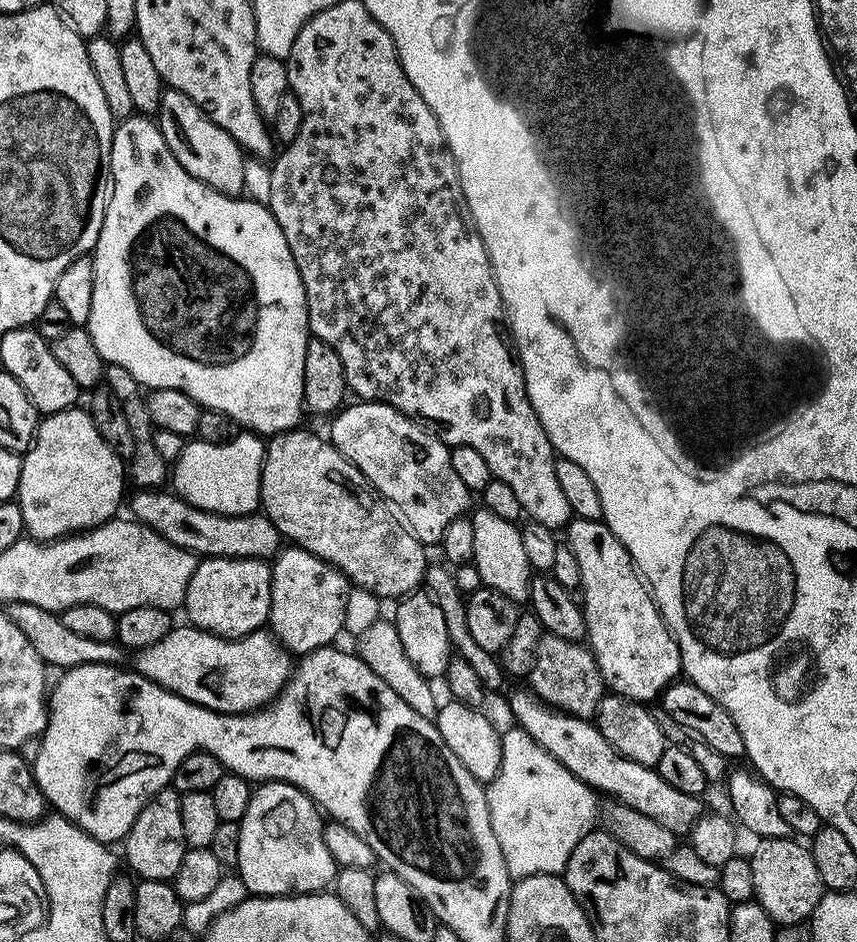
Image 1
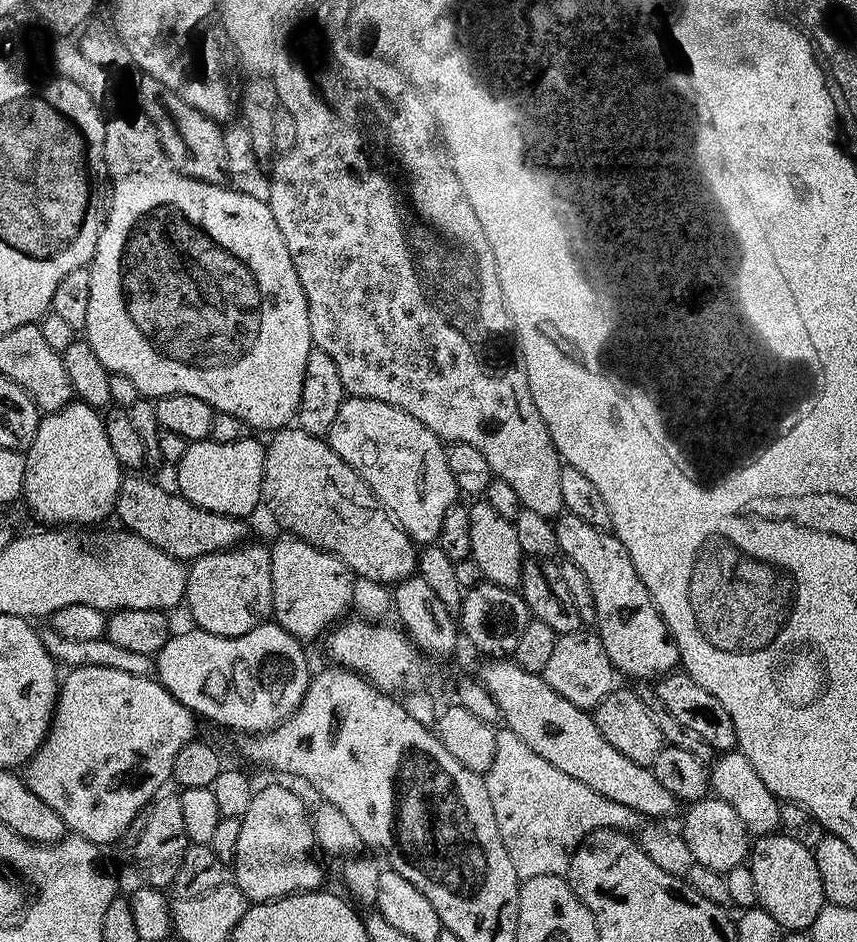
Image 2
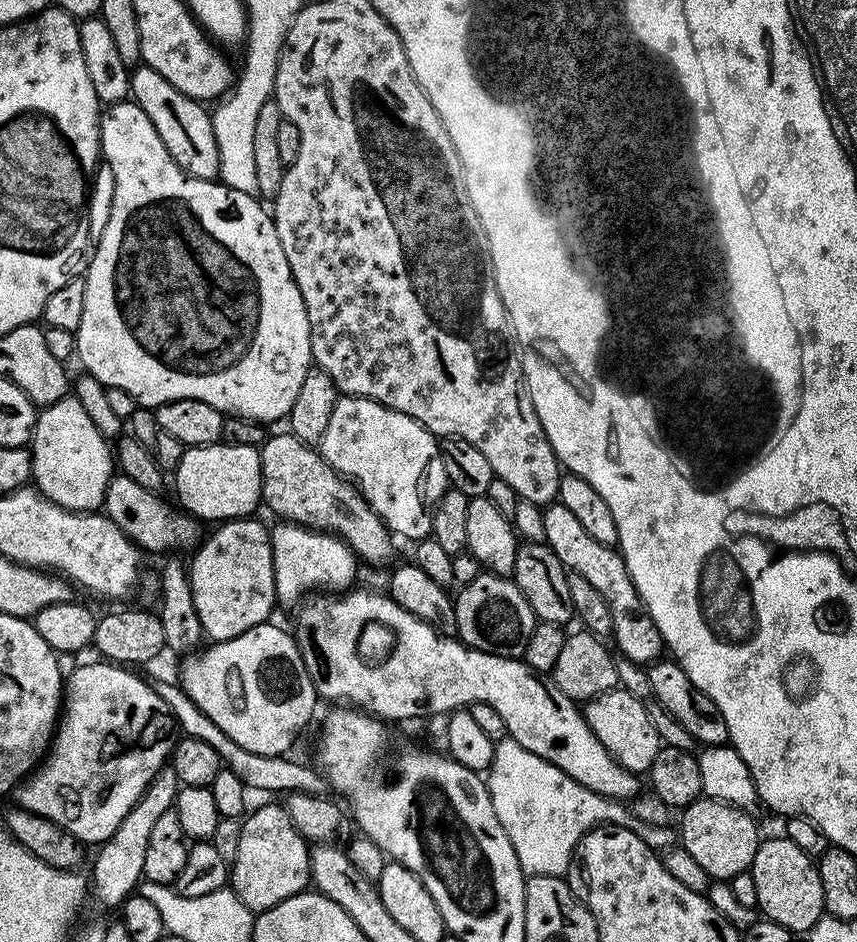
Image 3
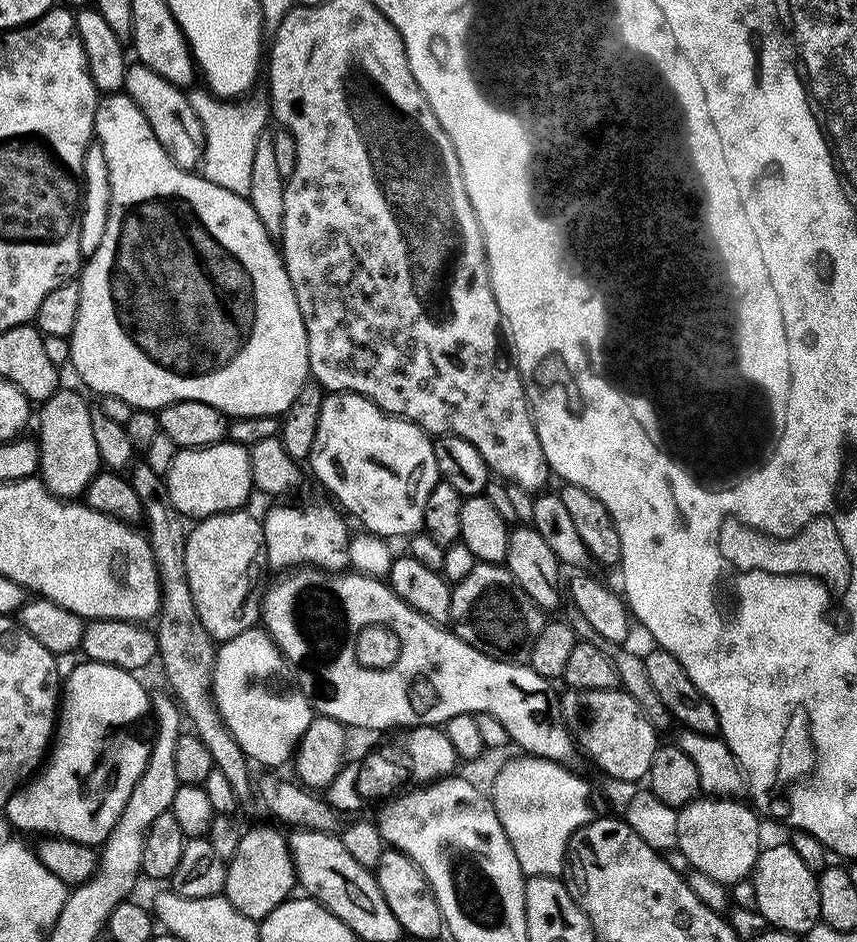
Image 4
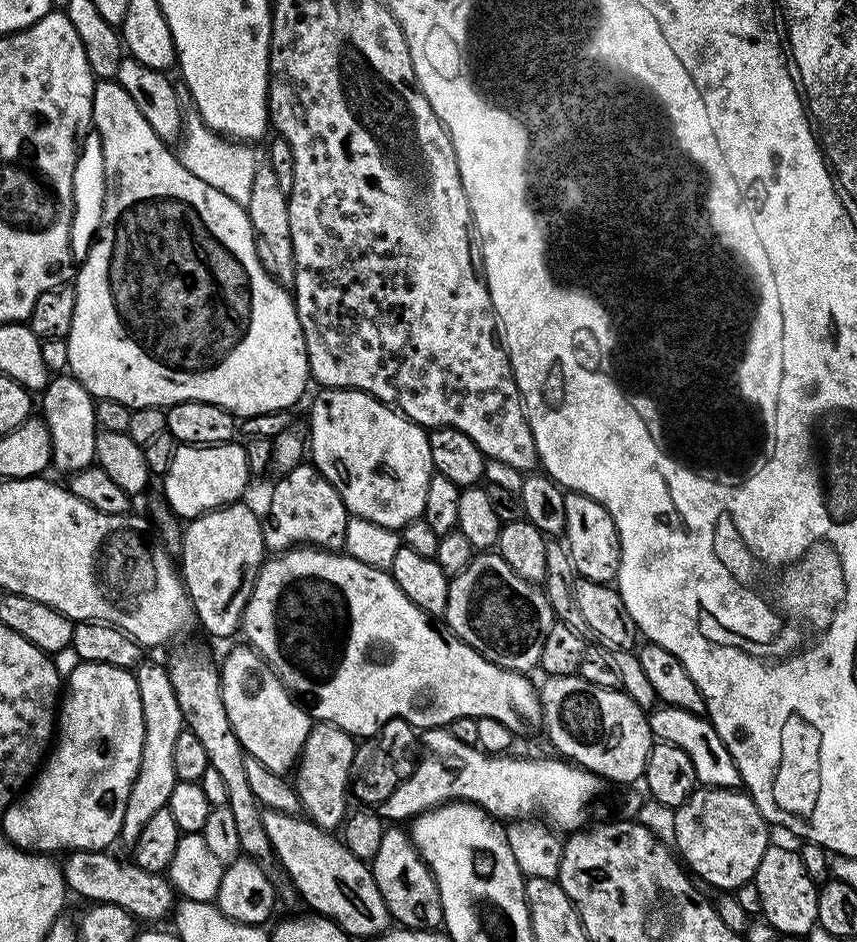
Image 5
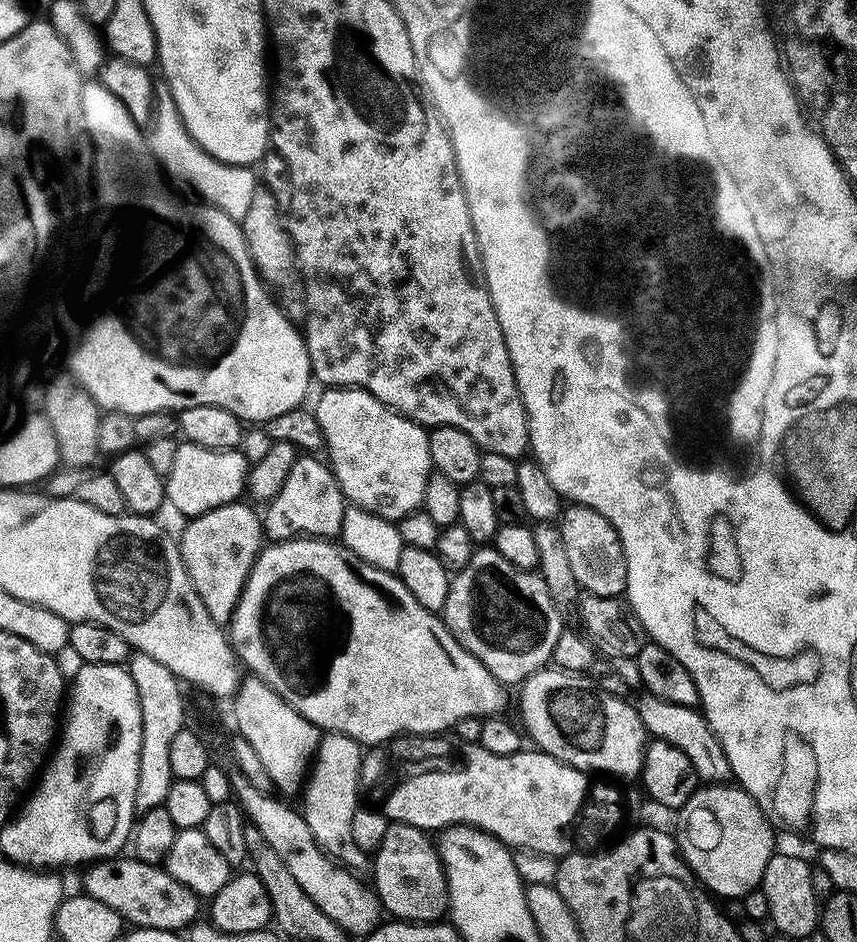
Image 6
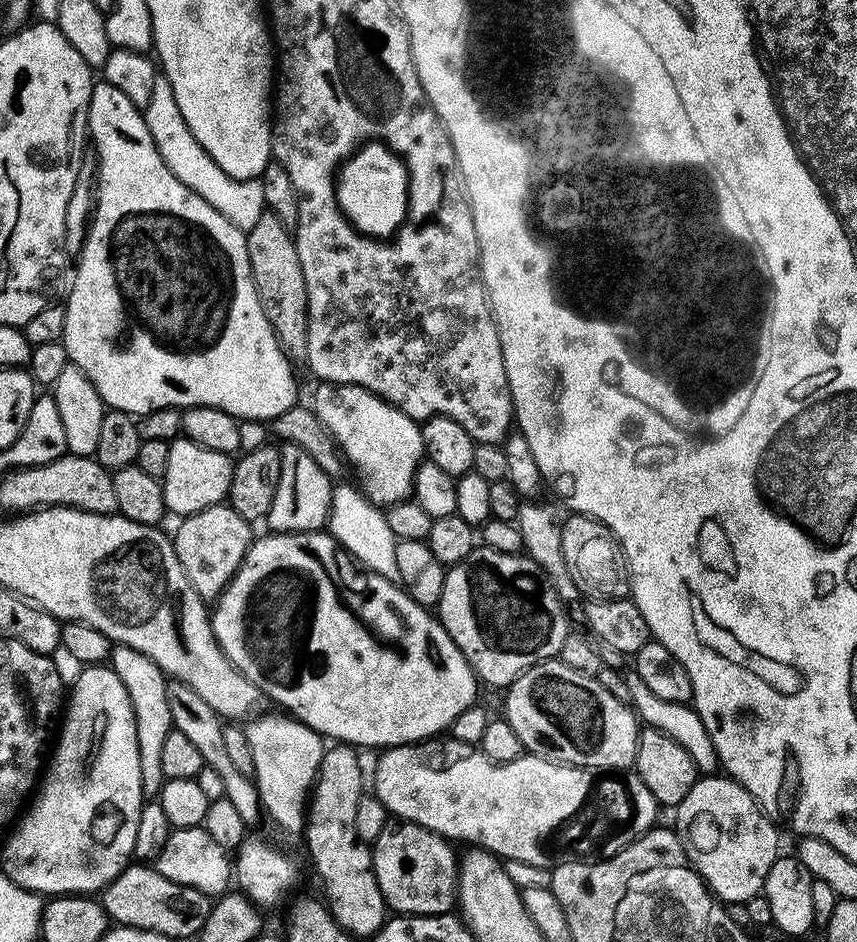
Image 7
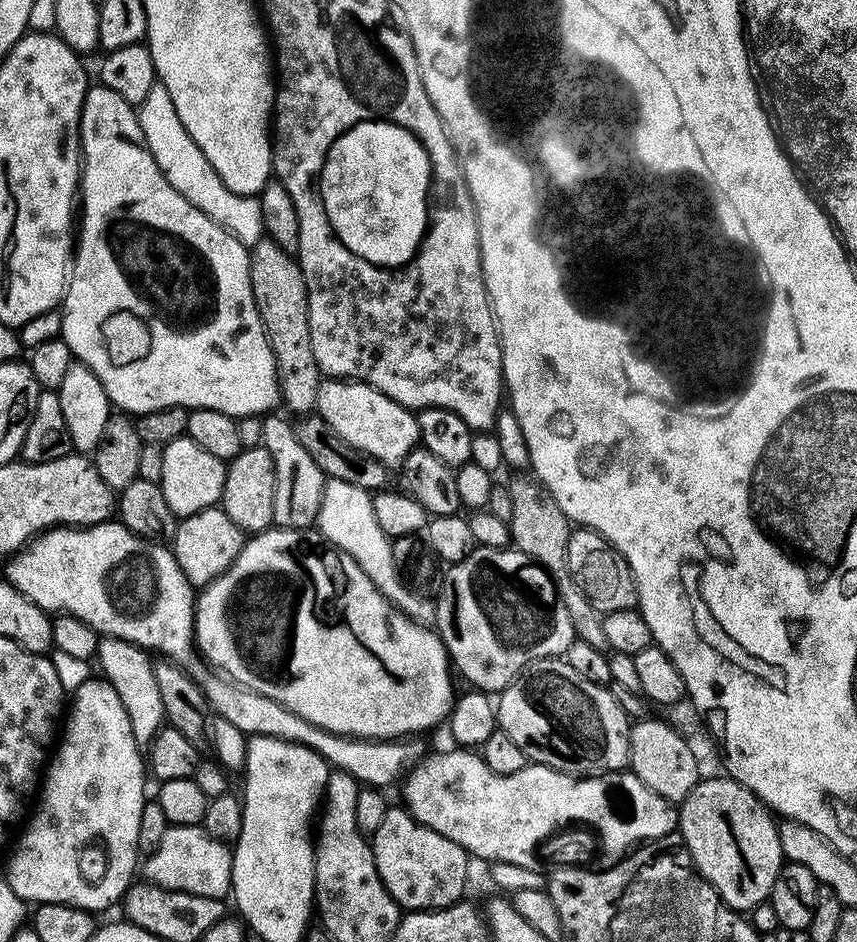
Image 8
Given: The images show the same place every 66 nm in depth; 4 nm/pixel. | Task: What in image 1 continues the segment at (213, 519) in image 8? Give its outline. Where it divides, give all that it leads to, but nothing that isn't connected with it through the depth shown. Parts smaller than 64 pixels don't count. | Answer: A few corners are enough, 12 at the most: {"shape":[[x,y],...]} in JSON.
{"shape":[[263,560],[197,563],[187,623],[241,640],[268,623]]}

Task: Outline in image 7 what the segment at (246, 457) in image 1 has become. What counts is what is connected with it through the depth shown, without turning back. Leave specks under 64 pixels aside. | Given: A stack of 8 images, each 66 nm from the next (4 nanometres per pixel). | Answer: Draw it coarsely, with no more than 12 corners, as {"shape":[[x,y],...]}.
{"shape":[[171,441],[164,507],[180,518],[229,495],[229,457]]}

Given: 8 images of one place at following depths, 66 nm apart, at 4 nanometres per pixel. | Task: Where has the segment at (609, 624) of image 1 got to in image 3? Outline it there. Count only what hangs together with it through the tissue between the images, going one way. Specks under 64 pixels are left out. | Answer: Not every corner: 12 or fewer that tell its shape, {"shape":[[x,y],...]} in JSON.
{"shape":[[559,502],[544,508],[547,544],[606,602],[619,655],[661,659],[619,551],[590,538]]}

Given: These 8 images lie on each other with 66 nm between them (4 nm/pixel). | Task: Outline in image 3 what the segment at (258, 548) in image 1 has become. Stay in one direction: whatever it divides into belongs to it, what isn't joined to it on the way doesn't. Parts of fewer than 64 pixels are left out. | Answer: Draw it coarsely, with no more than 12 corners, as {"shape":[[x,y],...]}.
{"shape":[[116,474],[102,512],[145,553],[195,549],[201,521]]}

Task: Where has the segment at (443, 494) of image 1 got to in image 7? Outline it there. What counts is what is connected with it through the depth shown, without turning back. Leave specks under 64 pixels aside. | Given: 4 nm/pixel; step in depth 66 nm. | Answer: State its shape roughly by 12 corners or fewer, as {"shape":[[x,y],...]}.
{"shape":[[357,384],[312,396],[377,506],[412,496],[417,421]]}

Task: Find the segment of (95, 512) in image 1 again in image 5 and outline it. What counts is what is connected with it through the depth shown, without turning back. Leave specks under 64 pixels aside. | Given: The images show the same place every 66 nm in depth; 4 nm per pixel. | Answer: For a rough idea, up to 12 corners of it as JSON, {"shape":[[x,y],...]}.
{"shape":[[71,374],[42,393],[52,464],[75,474],[96,458],[96,400]]}

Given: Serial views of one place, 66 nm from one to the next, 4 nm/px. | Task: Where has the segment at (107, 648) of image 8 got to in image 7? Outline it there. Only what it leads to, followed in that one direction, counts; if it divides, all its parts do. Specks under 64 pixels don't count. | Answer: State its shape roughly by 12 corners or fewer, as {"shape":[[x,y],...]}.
{"shape":[[113,647],[110,667],[134,710],[142,790],[164,785],[174,730],[170,680],[146,654]]}

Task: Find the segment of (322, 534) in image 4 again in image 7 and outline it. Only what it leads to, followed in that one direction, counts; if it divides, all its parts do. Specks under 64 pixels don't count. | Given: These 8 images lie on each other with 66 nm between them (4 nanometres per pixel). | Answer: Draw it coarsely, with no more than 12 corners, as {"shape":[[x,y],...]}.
{"shape":[[293,444],[266,523],[273,533],[318,532],[333,477]]}

